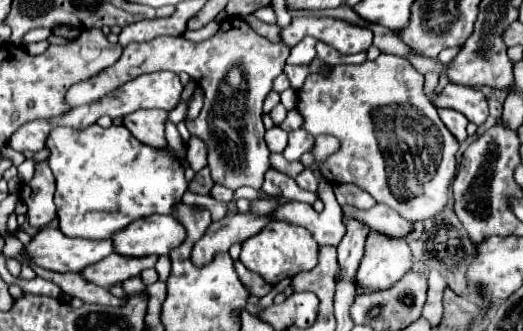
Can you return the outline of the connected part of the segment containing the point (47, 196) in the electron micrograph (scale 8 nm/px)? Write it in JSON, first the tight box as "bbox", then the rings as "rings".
{"bbox":[19,162,57,228],"rings":[[[37,162],[33,180],[19,184],[19,198],[29,208],[27,212],[29,224],[41,228],[57,216],[53,204],[53,192],[55,192],[55,178],[51,168],[47,166],[47,162]]]}

